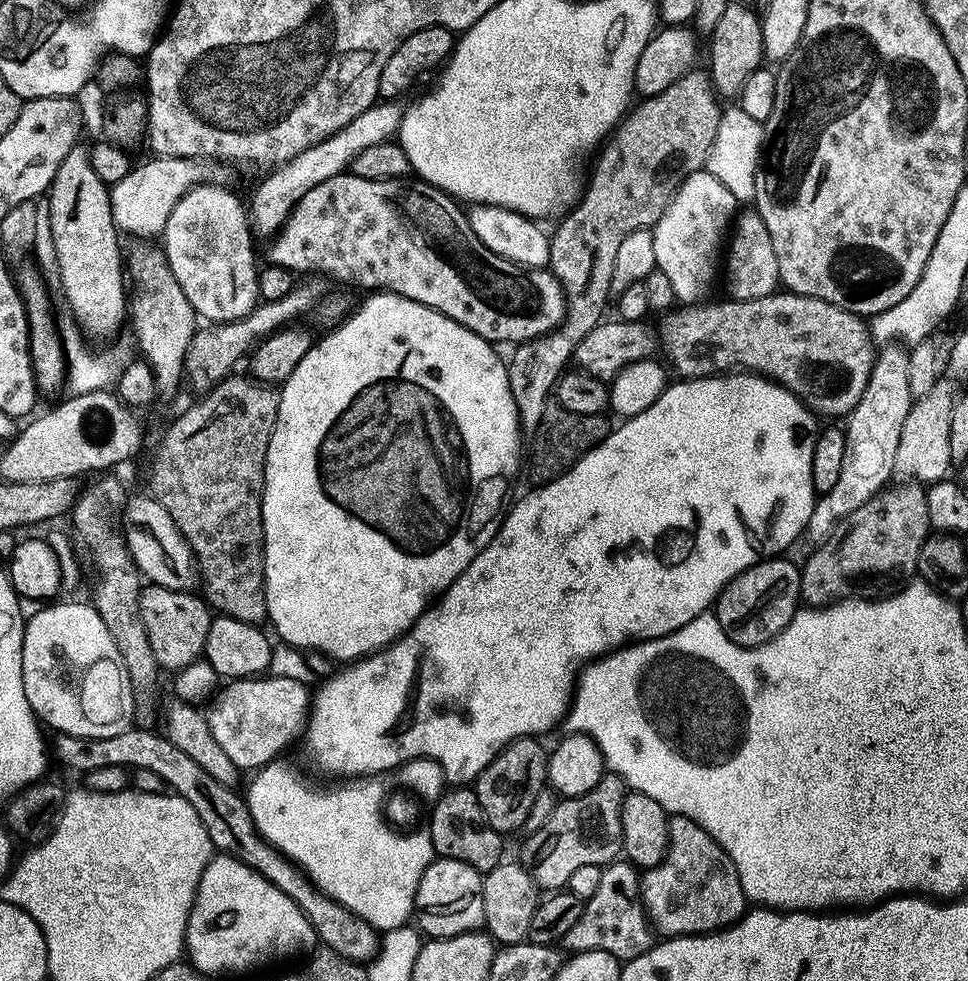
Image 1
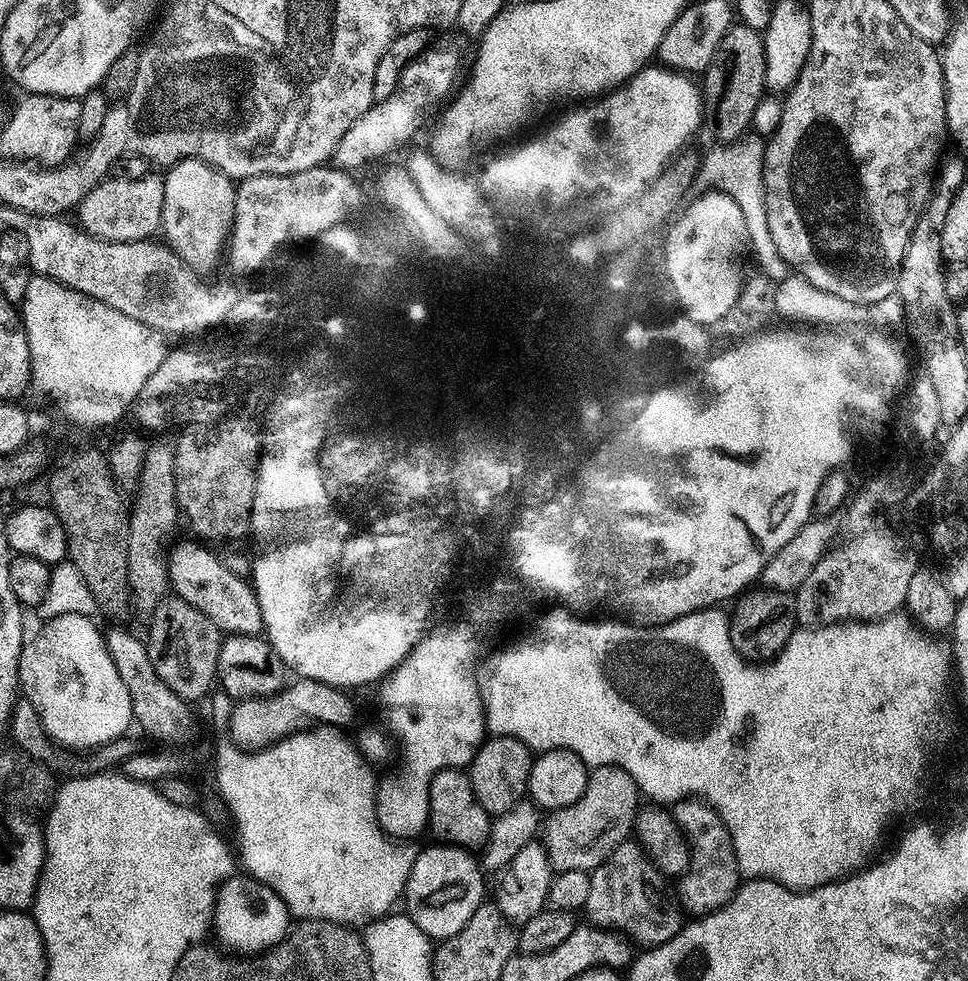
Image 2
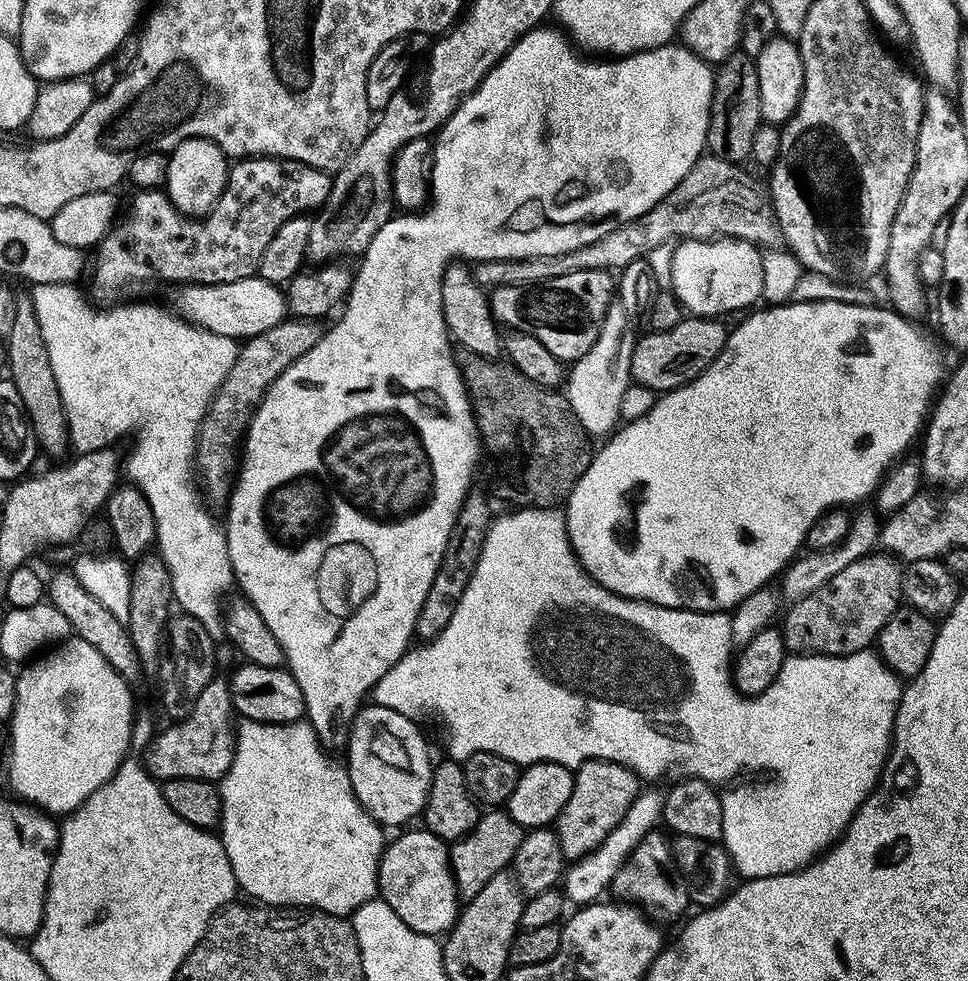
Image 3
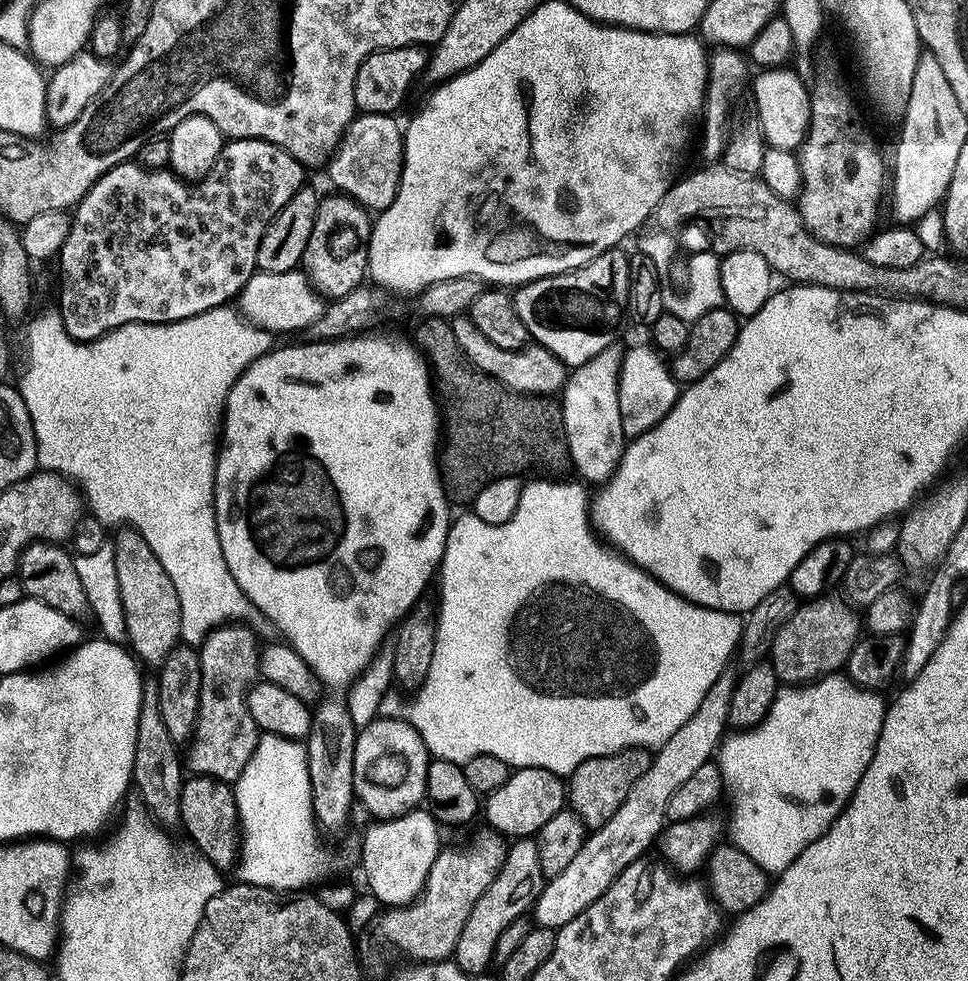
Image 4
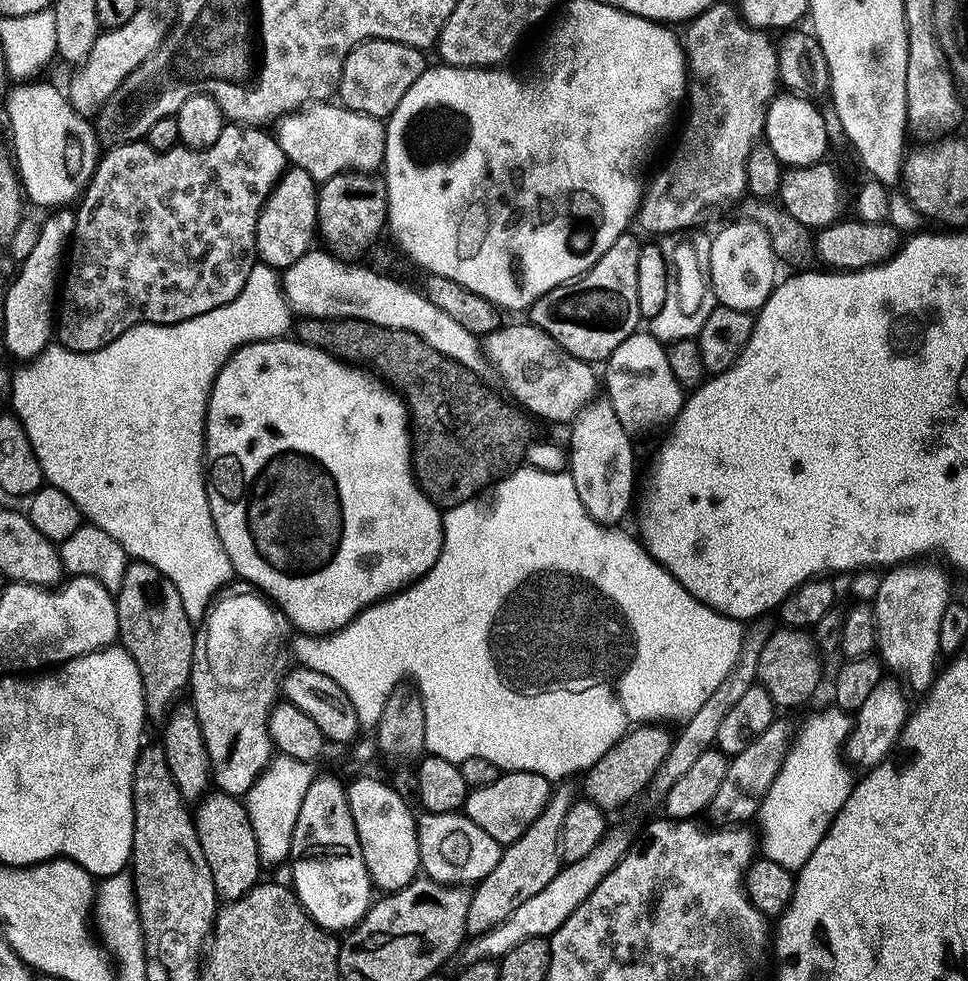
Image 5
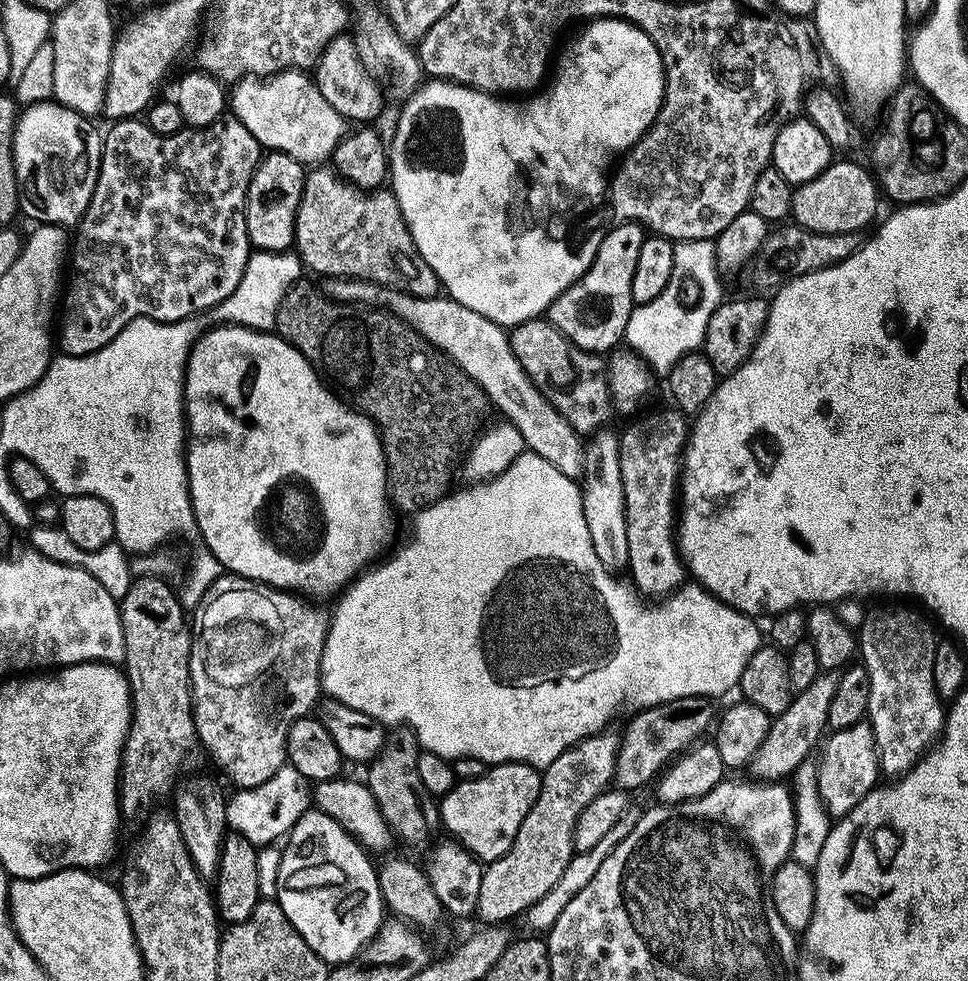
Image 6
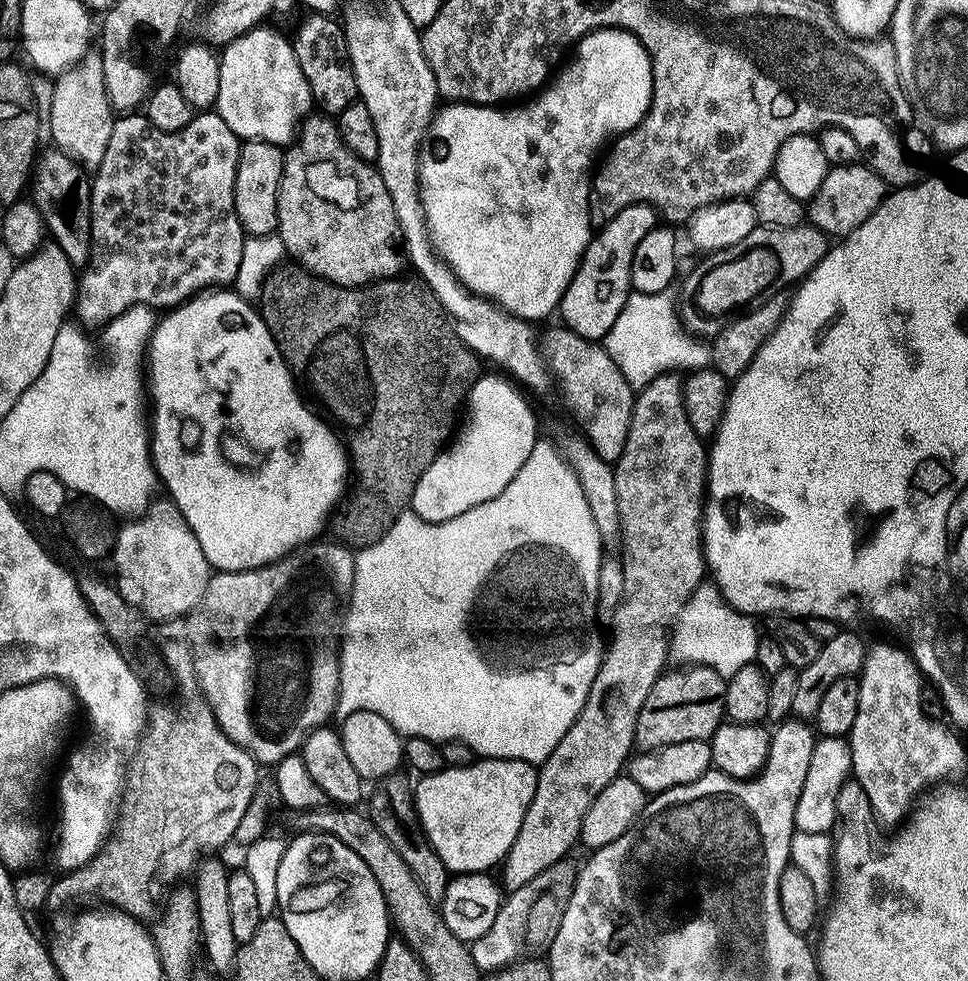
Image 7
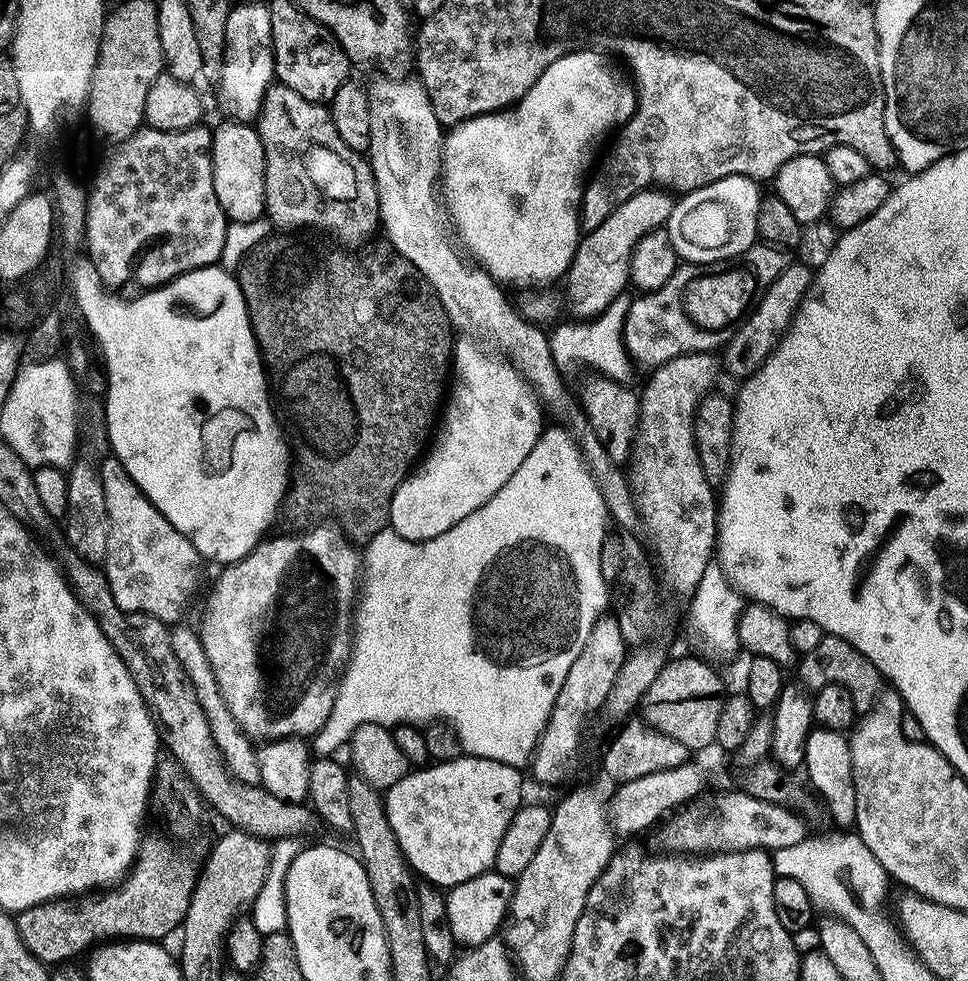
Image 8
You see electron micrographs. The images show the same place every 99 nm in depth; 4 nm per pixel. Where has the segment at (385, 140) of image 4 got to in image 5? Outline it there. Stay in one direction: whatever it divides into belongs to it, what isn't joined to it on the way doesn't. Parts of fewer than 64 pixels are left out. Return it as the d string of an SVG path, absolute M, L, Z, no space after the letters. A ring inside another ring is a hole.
M317 102L281 119L275 125L274 137L295 167L323 182L343 172L375 173L384 163L385 127L383 119L355 112L336 102Z

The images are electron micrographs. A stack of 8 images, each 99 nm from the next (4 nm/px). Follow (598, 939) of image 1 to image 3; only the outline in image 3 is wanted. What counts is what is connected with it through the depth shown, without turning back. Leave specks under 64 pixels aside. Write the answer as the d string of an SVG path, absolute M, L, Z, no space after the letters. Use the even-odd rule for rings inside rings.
M660 830L648 832L646 838L642 838L642 842L632 851L630 858L626 858L624 865L614 874L610 892L611 895L616 895L613 897L617 901L635 904L661 925L678 919L690 908L689 885L676 869L669 837L664 837Z

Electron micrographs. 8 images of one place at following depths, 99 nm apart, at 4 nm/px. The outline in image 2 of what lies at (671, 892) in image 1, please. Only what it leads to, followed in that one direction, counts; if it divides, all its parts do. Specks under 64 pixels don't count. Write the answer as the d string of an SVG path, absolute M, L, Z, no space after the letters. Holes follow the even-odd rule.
M699 798L675 801L671 805L670 813L683 829L691 851L687 871L678 880L679 907L692 918L708 916L712 912L717 912L722 906L726 906L742 883L742 873L736 861L736 851L732 848L728 827L722 822L715 808Z

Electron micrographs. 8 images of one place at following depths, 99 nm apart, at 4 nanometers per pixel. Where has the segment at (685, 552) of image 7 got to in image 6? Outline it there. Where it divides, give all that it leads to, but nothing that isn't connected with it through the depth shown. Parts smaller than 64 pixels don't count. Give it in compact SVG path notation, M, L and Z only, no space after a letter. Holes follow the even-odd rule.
M667 406L668 408L660 408L657 412L648 412L645 416L637 415L632 425L629 426L625 432L619 433L620 437L620 465L622 466L622 494L626 498L626 533L627 541L629 542L629 562L627 571L632 572L630 577L631 583L634 585L637 593L641 597L649 598L648 596L656 596L655 598L663 598L671 596L677 588L681 587L686 580L686 569L684 561L680 559L680 550L676 543L676 534L678 531L678 493L680 490L680 474L682 471L682 461L684 459L684 450L688 442L688 433L690 431L690 424L685 413L681 412L675 406ZM601 730L580 740L540 772L540 793L526 818L522 818L510 850L502 858L491 861L481 874L474 912L484 919L485 925L500 926L503 920L512 920L519 912L520 915L527 913L530 905L538 902L562 878L562 870L566 870L574 854L574 822L578 822L578 814L613 783L616 775L621 733L612 731Z

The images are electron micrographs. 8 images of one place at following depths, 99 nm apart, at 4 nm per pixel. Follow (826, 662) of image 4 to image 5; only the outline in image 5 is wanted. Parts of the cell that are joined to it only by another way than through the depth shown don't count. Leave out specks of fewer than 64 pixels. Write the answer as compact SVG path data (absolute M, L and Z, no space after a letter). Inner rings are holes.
M777 627L766 646L762 646L762 654L758 654L758 684L765 688L777 709L796 708L806 703L820 684L820 657L811 631Z

